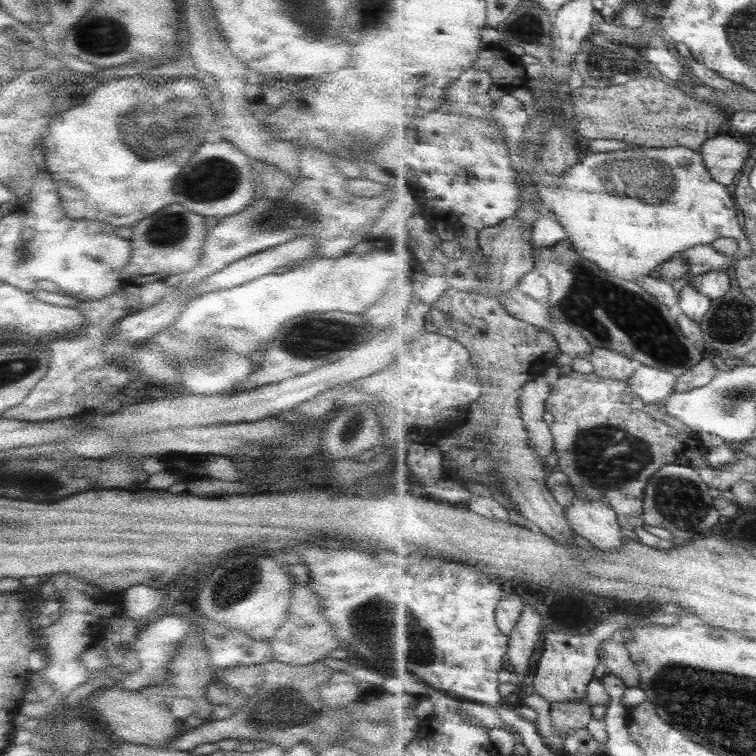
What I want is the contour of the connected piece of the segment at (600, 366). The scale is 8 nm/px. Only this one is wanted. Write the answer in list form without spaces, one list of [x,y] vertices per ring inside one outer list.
[[[604,348],[595,349],[590,361],[594,365],[594,373],[604,378],[629,380],[639,367],[638,362],[628,356]]]

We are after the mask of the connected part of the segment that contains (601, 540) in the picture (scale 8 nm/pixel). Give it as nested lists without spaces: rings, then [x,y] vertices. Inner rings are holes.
[[[576,495],[567,512],[575,532],[587,538],[593,546],[612,550],[628,543],[619,514],[610,503]]]

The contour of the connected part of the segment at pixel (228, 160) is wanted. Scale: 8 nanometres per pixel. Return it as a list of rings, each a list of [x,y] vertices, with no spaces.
[[[228,140],[214,144],[204,142],[192,155],[192,160],[181,168],[174,184],[174,194],[180,204],[184,204],[196,214],[226,218],[250,206],[254,200],[255,181],[251,159]]]

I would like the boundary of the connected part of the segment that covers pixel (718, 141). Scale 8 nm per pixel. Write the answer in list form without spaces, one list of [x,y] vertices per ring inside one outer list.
[[[726,134],[710,139],[702,154],[714,178],[729,185],[747,165],[753,146],[752,140]]]

